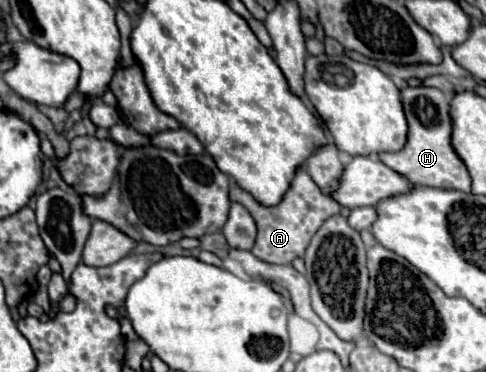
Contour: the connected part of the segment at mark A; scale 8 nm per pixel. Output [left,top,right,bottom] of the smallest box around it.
[230,169,340,265]

